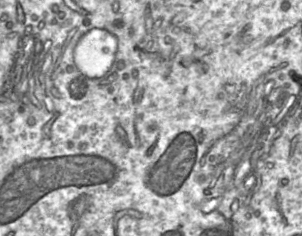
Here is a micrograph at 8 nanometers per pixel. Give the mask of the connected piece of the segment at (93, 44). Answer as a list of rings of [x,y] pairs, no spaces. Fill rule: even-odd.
[[[92,28],[78,39],[74,50],[74,62],[85,77],[99,78],[112,66],[118,42],[104,28]]]

